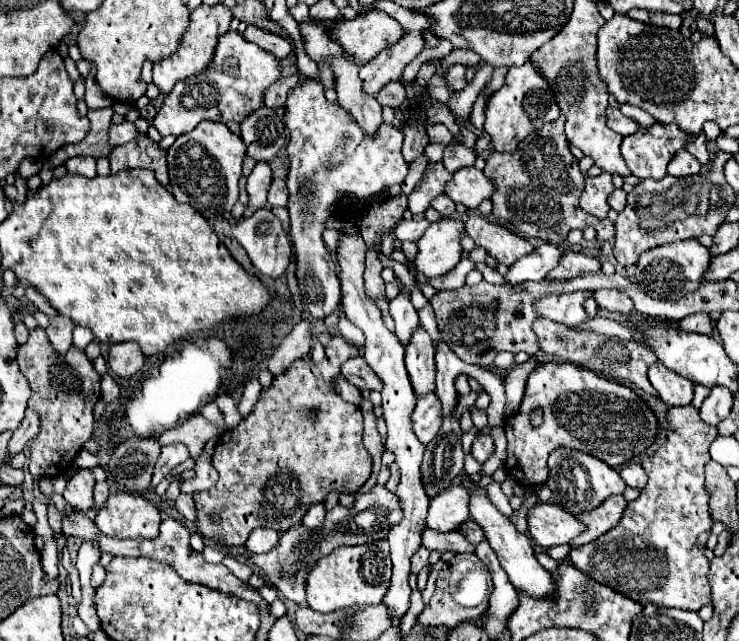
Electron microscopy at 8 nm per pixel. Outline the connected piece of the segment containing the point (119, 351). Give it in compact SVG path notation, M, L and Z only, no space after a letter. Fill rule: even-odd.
M125 342L125 344L113 344L109 350L109 366L117 376L129 378L133 376L143 364L145 364L145 356L141 354L139 346L133 342Z

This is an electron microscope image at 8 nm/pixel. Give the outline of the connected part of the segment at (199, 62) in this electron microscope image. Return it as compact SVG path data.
M217 4L217 6L197 6L193 12L191 12L191 18L189 18L189 26L179 42L179 48L165 60L161 62L155 62L153 64L153 84L163 92L167 94L169 88L173 88L173 84L177 80L183 80L191 74L197 74L199 70L203 70L211 58L213 58L213 50L215 50L215 44L217 44L217 38L219 34L225 34L229 30L229 24L231 24L231 10L225 8L223 4Z

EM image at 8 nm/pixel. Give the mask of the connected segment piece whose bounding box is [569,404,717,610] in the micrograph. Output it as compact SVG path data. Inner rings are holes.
M691 404L687 406L673 406L667 412L669 418L669 436L667 442L649 458L643 460L643 468L647 472L647 486L641 490L639 498L629 502L621 522L605 532L601 538L573 548L569 552L569 562L579 572L591 576L595 582L609 586L611 590L639 602L639 604L653 604L653 606L667 606L667 608L685 608L685 610L699 610L701 606L711 602L711 588L707 582L709 560L705 558L705 548L697 542L701 532L711 530L711 518L707 514L707 492L703 488L705 476L703 466L709 462L709 444L717 438L717 428L705 424L699 418L697 408Z

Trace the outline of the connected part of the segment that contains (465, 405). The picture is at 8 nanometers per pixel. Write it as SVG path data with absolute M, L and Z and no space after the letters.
M471 391L469 394L467 395L459 395L458 397L458 401L457 401L457 405L455 408L455 412L453 413L453 416L455 418L460 419L462 413L470 408L471 406L473 406L473 404L475 403L475 400L477 399L478 394L475 393L474 391Z

